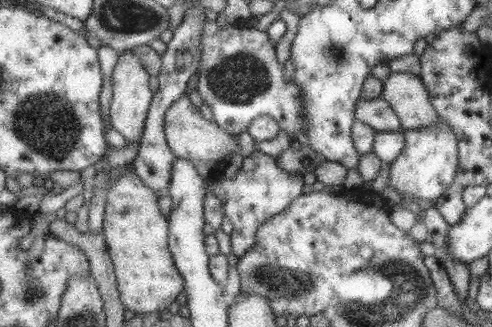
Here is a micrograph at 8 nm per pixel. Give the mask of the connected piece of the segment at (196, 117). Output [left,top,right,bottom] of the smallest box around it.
[166,71,240,168]

